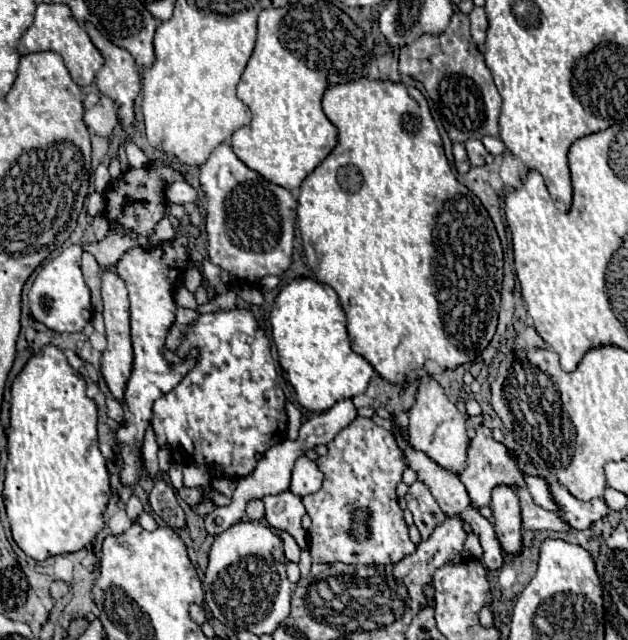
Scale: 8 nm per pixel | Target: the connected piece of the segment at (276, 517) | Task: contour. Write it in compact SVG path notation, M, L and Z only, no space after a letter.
M282 492L274 498L268 496L262 500L266 506L266 522L270 526L280 526L288 530L302 550L308 548L308 532L300 526L300 520L306 514L300 496L294 496L292 492Z

